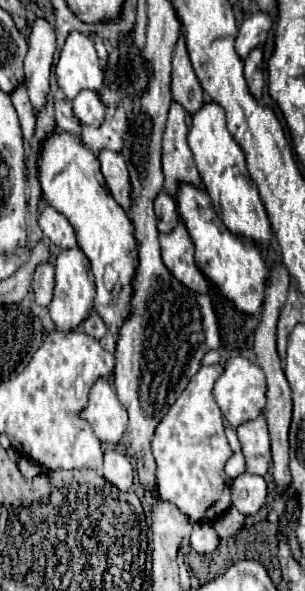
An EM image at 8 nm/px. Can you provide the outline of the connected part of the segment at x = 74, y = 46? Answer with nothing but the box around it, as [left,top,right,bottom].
[55,32,103,100]

